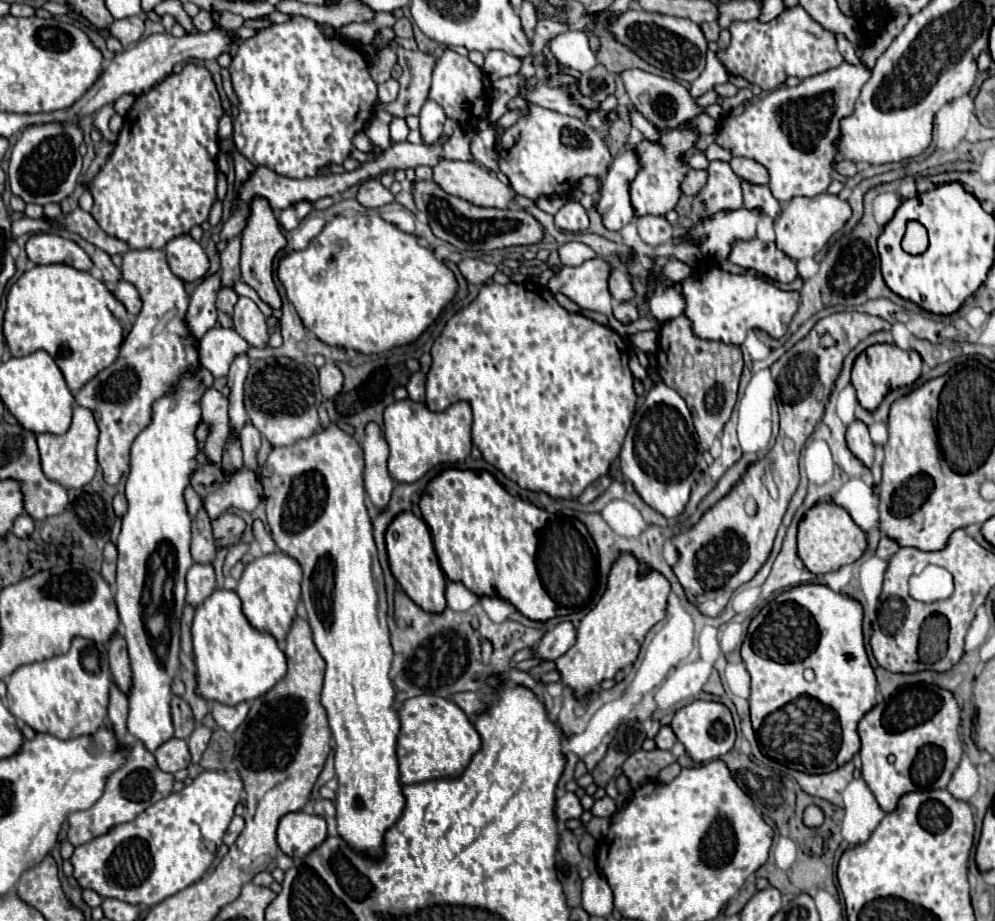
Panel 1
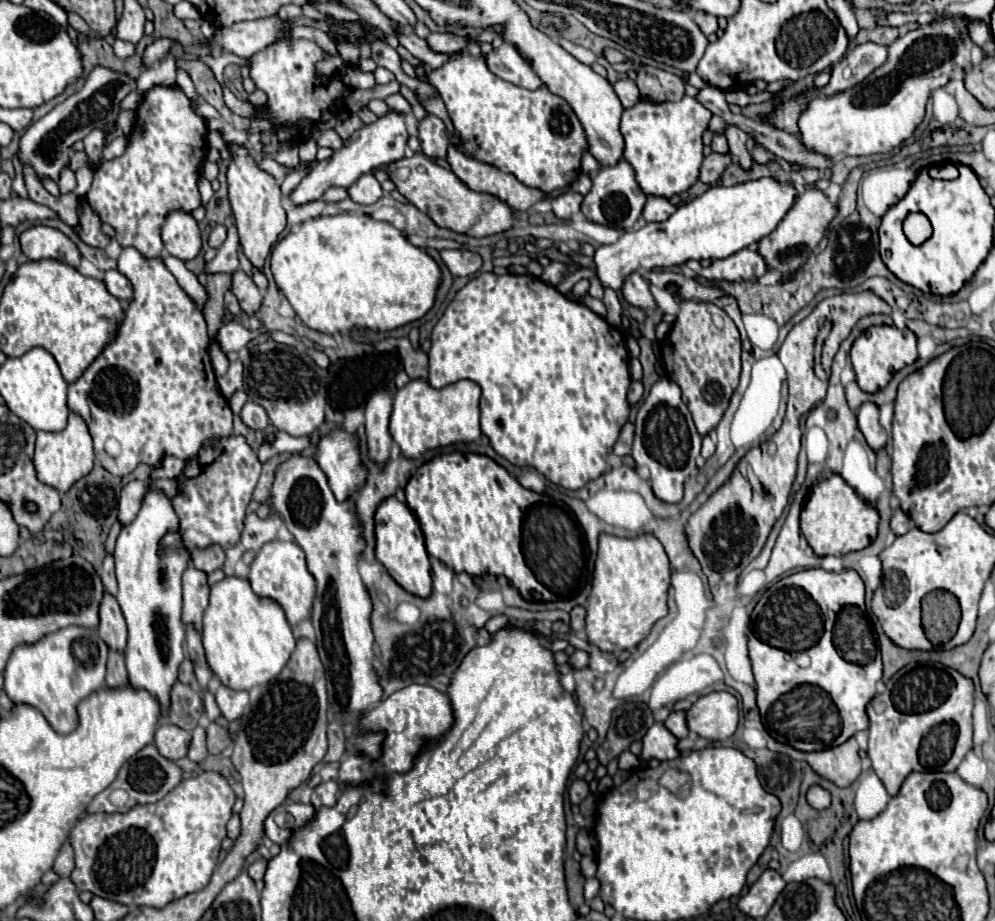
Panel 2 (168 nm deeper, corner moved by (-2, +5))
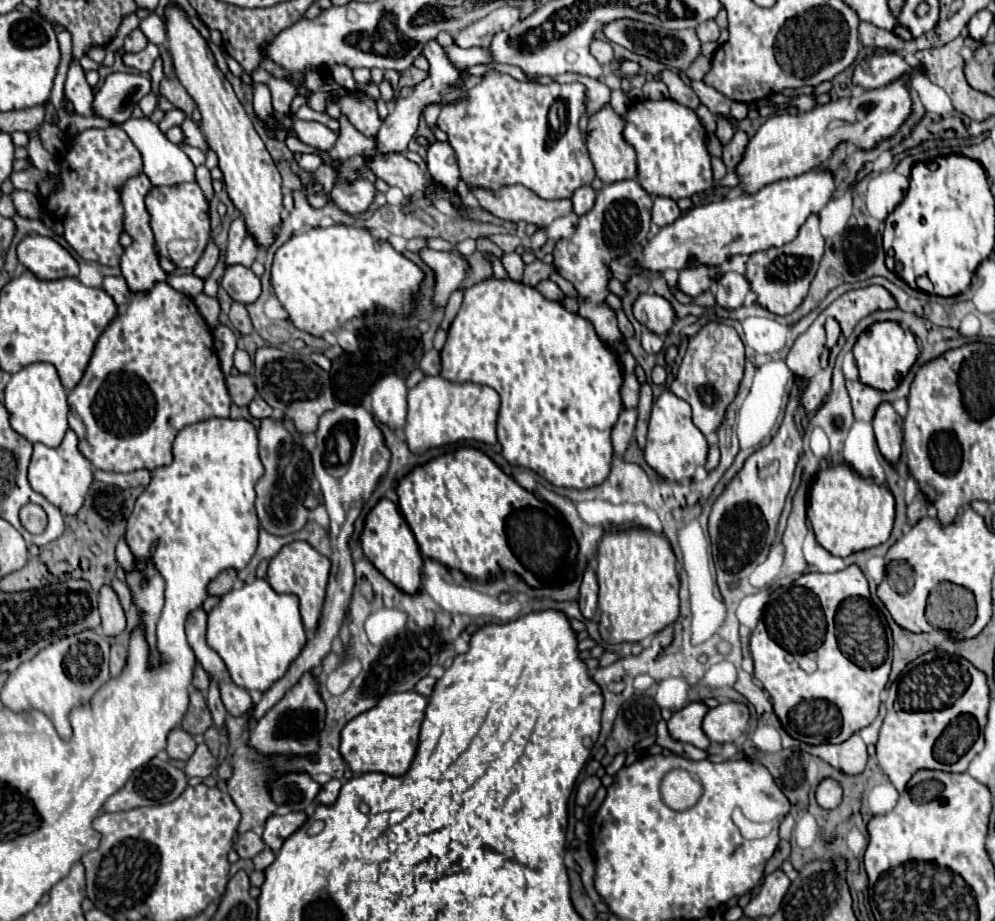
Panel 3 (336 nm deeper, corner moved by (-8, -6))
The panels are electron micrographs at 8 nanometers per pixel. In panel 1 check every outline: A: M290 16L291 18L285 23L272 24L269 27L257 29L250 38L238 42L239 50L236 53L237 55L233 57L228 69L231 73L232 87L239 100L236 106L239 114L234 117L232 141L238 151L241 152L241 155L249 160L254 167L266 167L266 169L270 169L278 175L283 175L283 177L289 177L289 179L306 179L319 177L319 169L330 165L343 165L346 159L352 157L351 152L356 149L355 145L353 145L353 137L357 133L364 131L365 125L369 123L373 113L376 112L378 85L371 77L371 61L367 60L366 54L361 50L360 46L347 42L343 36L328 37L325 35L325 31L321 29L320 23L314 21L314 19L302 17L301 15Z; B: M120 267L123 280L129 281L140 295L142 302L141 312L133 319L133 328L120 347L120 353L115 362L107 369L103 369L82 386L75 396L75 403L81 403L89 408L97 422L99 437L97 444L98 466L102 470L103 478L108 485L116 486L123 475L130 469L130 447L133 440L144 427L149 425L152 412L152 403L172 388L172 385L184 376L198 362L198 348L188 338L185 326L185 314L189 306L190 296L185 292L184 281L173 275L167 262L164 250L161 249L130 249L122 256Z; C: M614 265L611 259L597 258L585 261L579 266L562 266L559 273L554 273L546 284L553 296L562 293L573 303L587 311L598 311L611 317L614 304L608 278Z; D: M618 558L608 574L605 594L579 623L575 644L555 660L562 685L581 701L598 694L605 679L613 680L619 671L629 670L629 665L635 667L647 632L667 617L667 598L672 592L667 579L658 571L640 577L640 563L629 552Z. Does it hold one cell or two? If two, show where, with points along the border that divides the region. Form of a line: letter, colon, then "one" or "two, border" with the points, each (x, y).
A: one
B: one
C: one
D: one

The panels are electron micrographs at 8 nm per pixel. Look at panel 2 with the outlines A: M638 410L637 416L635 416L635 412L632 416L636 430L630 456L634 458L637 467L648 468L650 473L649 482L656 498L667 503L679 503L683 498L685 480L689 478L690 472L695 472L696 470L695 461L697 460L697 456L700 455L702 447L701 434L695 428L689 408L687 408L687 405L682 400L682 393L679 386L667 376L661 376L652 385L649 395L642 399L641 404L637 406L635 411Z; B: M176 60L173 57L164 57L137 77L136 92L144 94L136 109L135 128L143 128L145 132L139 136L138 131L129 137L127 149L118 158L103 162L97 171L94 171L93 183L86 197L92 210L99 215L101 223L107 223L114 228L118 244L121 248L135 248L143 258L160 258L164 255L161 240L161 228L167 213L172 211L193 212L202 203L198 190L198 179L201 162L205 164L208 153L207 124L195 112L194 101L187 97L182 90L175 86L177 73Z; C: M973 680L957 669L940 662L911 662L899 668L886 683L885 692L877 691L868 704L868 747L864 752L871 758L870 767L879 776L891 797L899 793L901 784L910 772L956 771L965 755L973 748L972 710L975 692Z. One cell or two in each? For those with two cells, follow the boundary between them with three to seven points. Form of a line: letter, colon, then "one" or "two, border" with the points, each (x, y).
A: one
B: two, border (174, 86), (154, 85), (143, 93)
C: one

